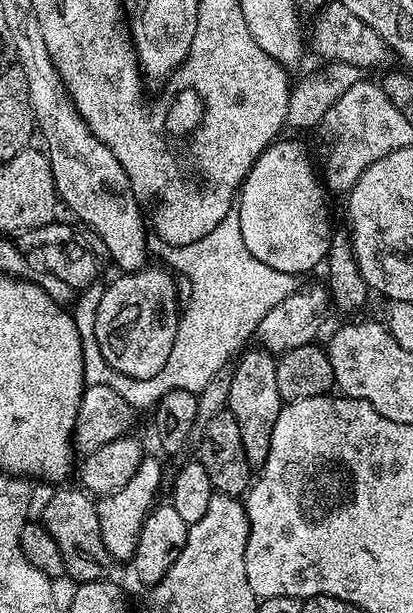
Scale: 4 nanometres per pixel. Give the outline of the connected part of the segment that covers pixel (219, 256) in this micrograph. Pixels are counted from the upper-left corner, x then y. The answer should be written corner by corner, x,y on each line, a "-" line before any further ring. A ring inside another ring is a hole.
236,209
226,213
216,228
206,233
206,237
198,237
198,241
190,241
190,245
173,247
167,253
172,262
171,270
176,273
181,271
188,278
188,304
185,307
183,304
180,311
180,323
176,327
174,345
170,345
170,357
166,357
166,365
162,365
154,377
132,379
129,375
118,373
109,365
106,357
102,357
102,349
98,349
98,341
88,324
91,324
98,305
102,305
103,282
94,282
79,292
71,308
74,325
81,327
85,384
106,385
114,389
114,393
118,393
122,401
134,409
155,408
156,402
174,389
197,393
206,389
213,377
229,366
233,356
245,350
249,342
247,339
255,336
262,317
266,317
266,313
270,313
278,301
284,301
290,297
290,293
298,290
297,276
278,273
278,269
258,261
258,257
246,249
246,241
242,241
240,213

